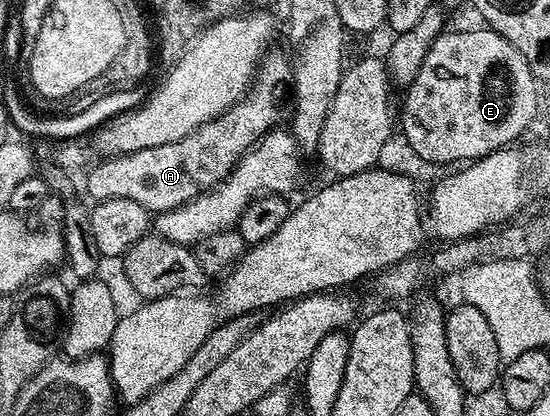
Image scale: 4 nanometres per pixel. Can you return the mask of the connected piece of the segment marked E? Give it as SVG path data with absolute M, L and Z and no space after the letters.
M485 26L466 28L463 32L450 31L444 30L436 38L436 42L432 42L428 54L424 54L424 66L420 66L420 74L416 74L414 81L405 89L406 97L403 98L402 104L400 100L400 136L402 132L403 138L410 143L411 150L420 159L427 160L430 164L454 164L450 166L458 166L463 162L473 162L498 148L508 146L510 136L517 135L517 132L521 131L526 123L529 123L530 116L533 116L534 86L533 80L530 80L530 73L526 69L528 58L524 58L524 54L520 54L520 50L516 50L516 46L512 46L512 42L508 42L508 38L496 34L491 28Z

